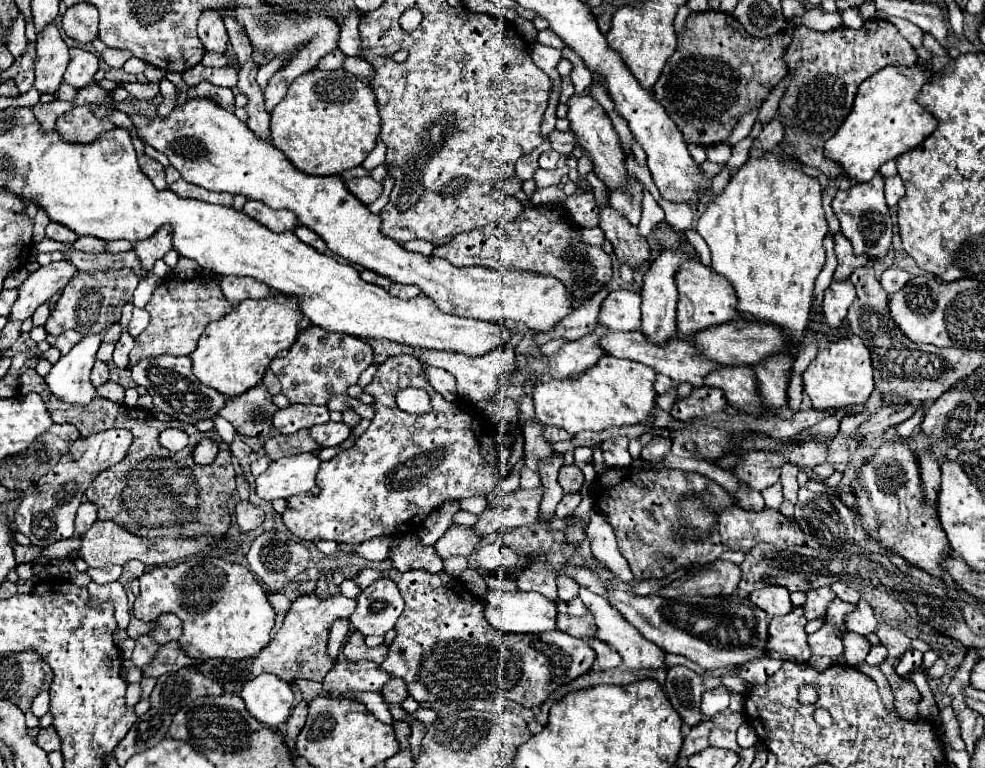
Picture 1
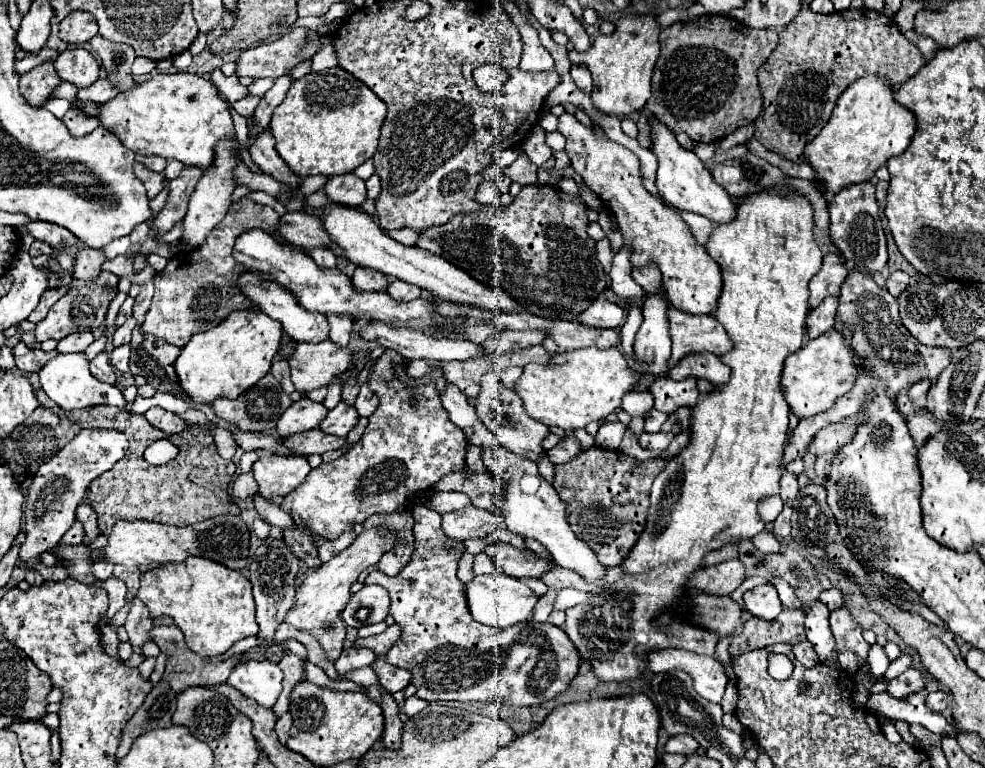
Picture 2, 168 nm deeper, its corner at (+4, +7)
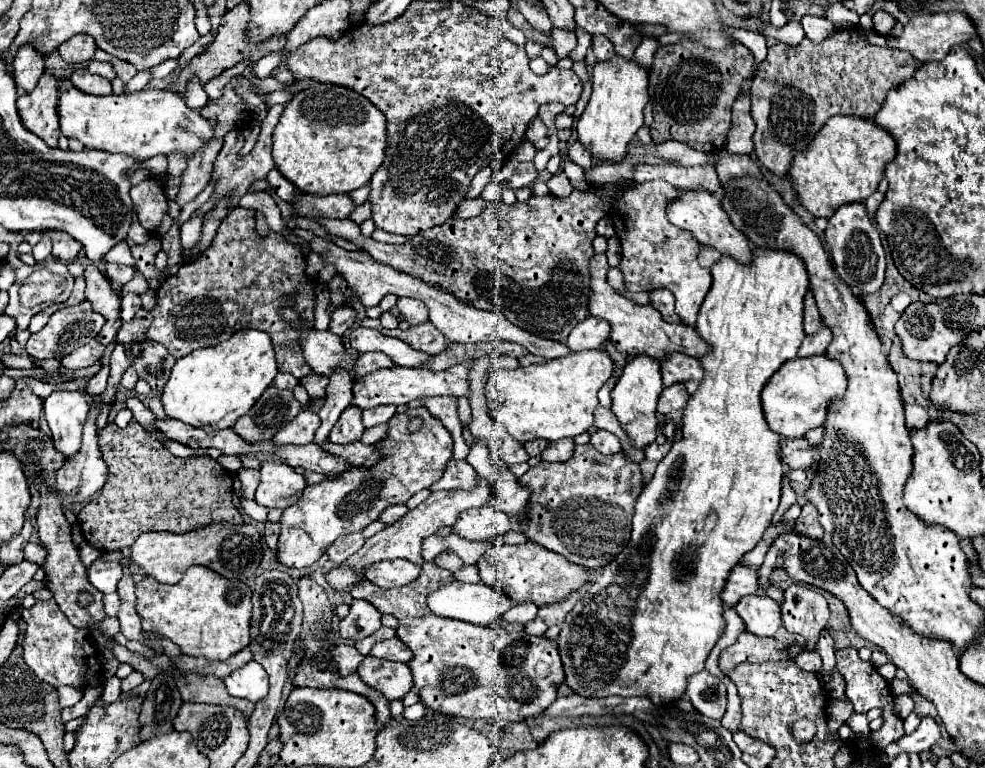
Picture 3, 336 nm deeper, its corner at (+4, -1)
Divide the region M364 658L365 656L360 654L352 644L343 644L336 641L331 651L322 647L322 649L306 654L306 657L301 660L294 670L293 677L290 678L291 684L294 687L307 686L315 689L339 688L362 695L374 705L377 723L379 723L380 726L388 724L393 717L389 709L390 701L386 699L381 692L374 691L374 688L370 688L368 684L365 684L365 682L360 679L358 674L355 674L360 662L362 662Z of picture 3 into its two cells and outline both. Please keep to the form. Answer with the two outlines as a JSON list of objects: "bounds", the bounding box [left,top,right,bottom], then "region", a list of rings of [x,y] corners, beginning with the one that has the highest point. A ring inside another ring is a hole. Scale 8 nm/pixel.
[{"bounds":[331,641,365,676],"region":[[[337,641],[333,645],[331,653],[336,663],[338,663],[341,676],[355,674],[360,662],[365,658],[352,644],[343,644]]]},{"bounds":[290,647,393,726],"region":[[[325,647],[306,654],[290,679],[294,687],[339,688],[364,696],[374,705],[375,716],[380,726],[390,723],[393,717],[389,709],[390,701],[381,692],[374,691],[374,688],[365,684],[358,674],[341,676],[338,663],[334,660],[331,651]]]}]

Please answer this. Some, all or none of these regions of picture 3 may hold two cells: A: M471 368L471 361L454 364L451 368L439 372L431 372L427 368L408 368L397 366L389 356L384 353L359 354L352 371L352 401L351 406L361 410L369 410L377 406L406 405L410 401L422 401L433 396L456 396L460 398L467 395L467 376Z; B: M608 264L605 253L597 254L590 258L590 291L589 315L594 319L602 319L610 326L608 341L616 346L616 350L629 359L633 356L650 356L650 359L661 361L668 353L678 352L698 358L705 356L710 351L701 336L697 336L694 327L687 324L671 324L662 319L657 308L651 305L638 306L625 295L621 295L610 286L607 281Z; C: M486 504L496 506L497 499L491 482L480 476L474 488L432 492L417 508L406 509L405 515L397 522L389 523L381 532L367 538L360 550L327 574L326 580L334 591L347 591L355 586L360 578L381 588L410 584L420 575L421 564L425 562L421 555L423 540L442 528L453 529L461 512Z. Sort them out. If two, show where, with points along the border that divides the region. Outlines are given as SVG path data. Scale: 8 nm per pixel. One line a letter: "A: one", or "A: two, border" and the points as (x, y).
A: two, border (394, 365), (366, 372), (353, 379)
B: one
C: two, border (420, 566), (405, 558), (380, 560), (369, 563), (362, 570), (364, 579)

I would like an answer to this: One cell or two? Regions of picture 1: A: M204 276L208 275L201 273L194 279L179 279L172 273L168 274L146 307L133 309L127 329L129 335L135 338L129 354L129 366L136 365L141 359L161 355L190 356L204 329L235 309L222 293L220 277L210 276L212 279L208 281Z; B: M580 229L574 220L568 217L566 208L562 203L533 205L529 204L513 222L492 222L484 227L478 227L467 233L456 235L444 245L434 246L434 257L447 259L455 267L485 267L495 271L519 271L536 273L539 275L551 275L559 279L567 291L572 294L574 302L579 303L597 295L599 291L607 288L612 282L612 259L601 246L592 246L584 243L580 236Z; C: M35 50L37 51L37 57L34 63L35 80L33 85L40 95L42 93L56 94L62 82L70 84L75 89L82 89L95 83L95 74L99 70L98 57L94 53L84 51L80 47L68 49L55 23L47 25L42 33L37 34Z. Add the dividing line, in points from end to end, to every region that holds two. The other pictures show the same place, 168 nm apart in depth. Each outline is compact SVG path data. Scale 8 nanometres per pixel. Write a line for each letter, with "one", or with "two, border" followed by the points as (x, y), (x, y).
A: two, border (145, 308), (149, 314), (149, 323), (138, 336), (134, 337)
B: one
C: two, border (69, 49), (68, 64), (63, 73), (64, 81)

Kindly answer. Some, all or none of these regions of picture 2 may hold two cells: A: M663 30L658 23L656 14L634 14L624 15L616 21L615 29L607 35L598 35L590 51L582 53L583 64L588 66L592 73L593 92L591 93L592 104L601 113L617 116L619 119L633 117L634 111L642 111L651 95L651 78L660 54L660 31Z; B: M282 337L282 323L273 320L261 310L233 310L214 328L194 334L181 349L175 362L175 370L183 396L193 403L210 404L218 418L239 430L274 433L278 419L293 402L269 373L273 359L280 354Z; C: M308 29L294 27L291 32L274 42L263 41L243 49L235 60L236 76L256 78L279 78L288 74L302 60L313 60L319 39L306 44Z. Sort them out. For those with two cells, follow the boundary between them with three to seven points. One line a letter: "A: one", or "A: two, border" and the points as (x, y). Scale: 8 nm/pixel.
A: one
B: two, border (269, 373), (266, 373), (236, 397), (218, 396), (211, 404)
C: one

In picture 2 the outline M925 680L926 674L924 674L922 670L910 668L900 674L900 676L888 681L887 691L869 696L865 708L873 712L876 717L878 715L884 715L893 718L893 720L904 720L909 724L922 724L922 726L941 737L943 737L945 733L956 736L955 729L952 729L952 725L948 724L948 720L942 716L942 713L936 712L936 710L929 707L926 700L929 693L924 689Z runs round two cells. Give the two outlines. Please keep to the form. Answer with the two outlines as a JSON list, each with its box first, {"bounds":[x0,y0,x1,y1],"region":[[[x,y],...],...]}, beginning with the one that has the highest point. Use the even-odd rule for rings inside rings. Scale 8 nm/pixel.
[{"bounds":[887,668,926,698],"region":[[[910,668],[888,681],[887,691],[895,698],[904,698],[913,692],[918,692],[924,689],[926,674],[922,670]]]},{"bounds":[865,689,956,737],"region":[[[923,689],[904,698],[895,698],[888,691],[880,692],[869,696],[865,708],[876,717],[884,715],[893,720],[904,720],[909,724],[922,724],[941,737],[945,733],[956,736],[955,729],[952,729],[952,725],[948,724],[942,713],[929,707],[926,700],[928,694],[927,690]]]}]

